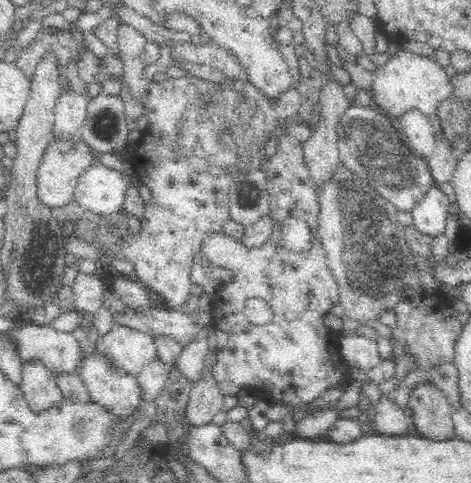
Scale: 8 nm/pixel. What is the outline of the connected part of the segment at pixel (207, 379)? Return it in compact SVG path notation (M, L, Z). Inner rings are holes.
M208 346L200 361L198 376L191 382L188 404L188 419L193 426L208 425L217 412L223 409L225 396L218 388L214 377L217 349Z

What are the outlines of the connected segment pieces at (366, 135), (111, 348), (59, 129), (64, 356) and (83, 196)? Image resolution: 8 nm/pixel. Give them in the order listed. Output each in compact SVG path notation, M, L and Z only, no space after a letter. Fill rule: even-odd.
M353 103L340 118L338 126L339 160L366 178L370 186L398 210L411 210L435 185L426 158L414 153L392 117L376 107L369 109Z
M114 325L94 344L98 354L106 356L116 367L136 377L144 364L157 356L153 337L146 331Z
M69 84L69 87L63 90L55 109L54 136L78 132L84 124L90 100L87 86L78 90L70 88Z
M27 322L24 328L12 330L12 335L18 339L20 357L25 363L43 364L48 372L56 376L79 375L82 370L86 355L72 333L56 332L44 325Z
M96 161L78 177L75 200L88 215L123 213L126 185L122 173Z

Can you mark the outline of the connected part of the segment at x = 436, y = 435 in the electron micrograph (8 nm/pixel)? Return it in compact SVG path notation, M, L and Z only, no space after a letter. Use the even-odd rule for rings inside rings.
M416 381L408 390L408 405L414 409L412 422L424 437L434 440L454 438L454 424L445 394L429 381Z

